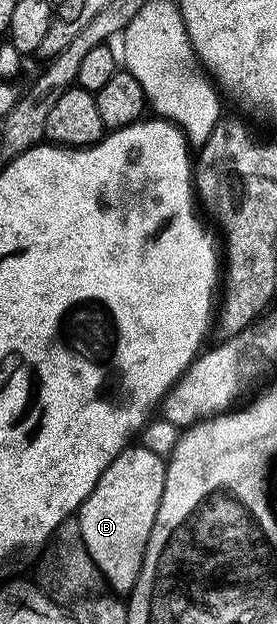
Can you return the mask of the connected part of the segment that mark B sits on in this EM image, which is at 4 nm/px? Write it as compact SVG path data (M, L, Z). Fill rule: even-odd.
M130 446L99 478L99 486L81 507L79 519L83 542L99 566L106 585L114 593L131 594L141 577L151 530L159 518L163 490L167 486L167 460L142 446Z

